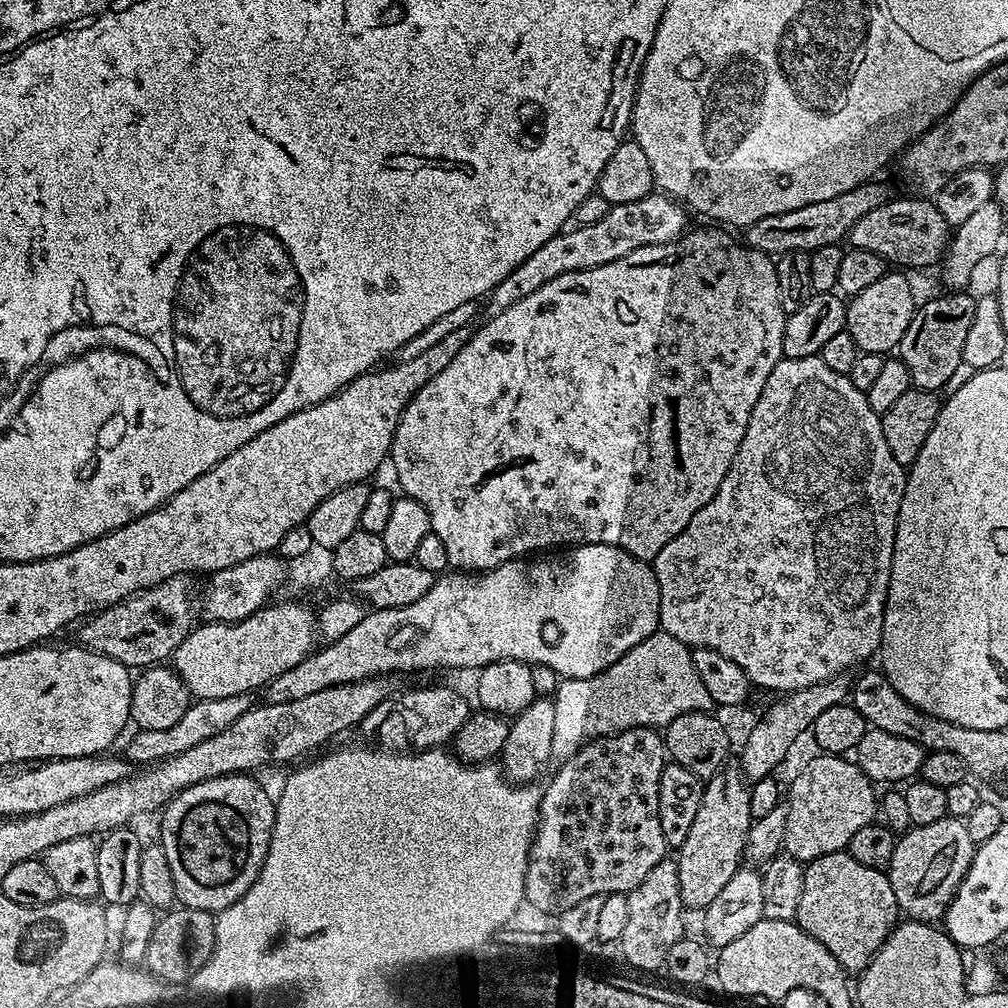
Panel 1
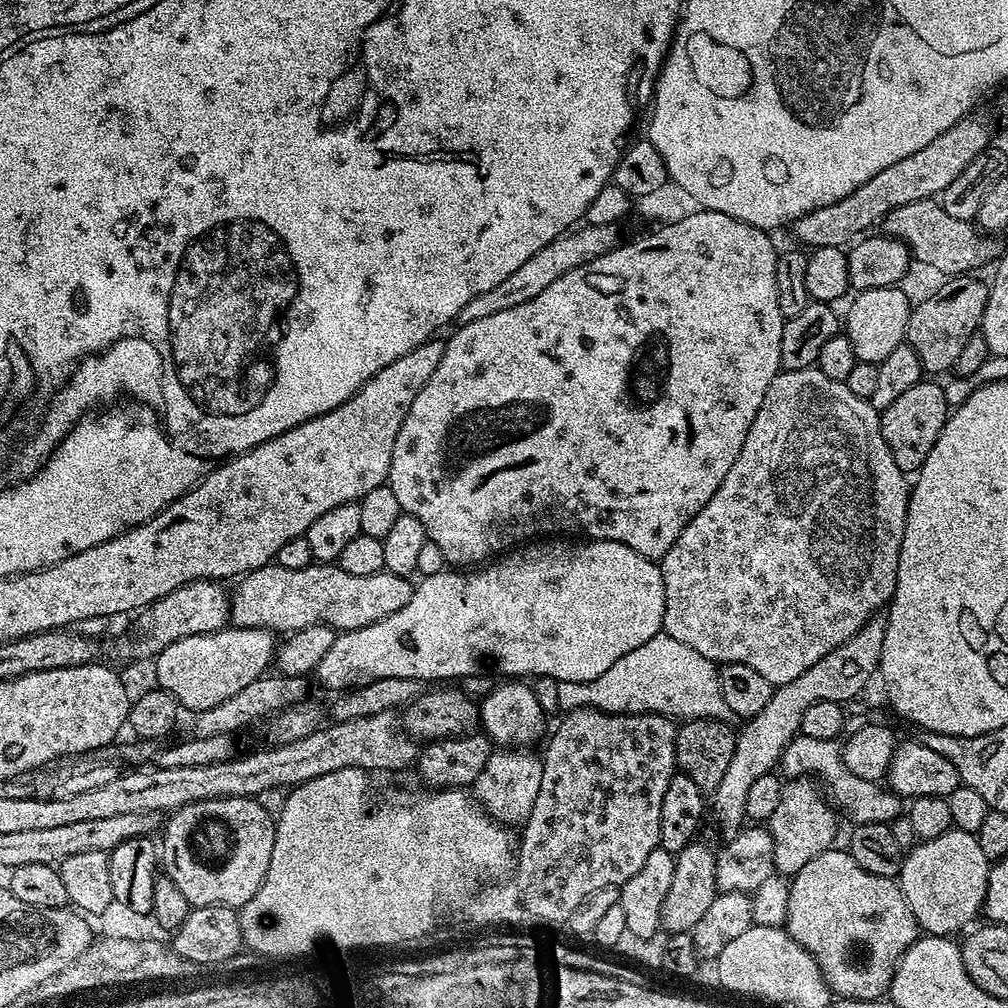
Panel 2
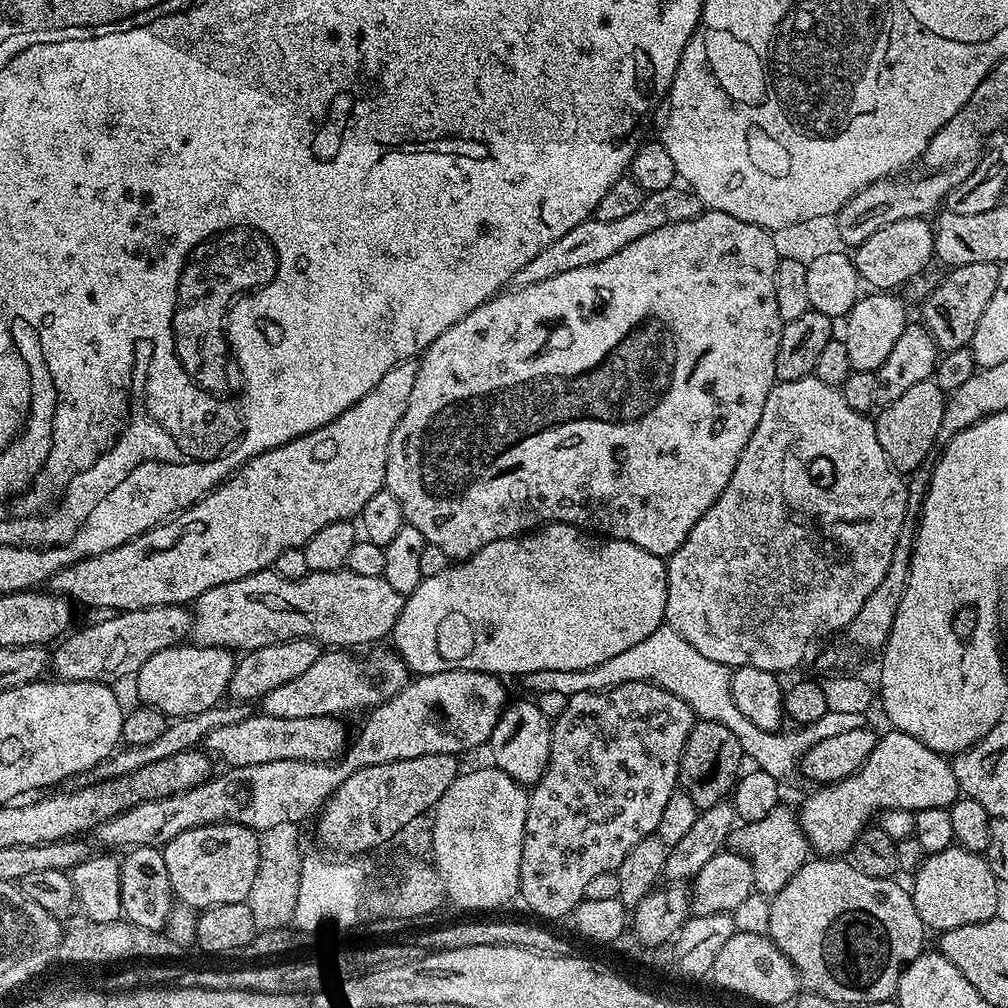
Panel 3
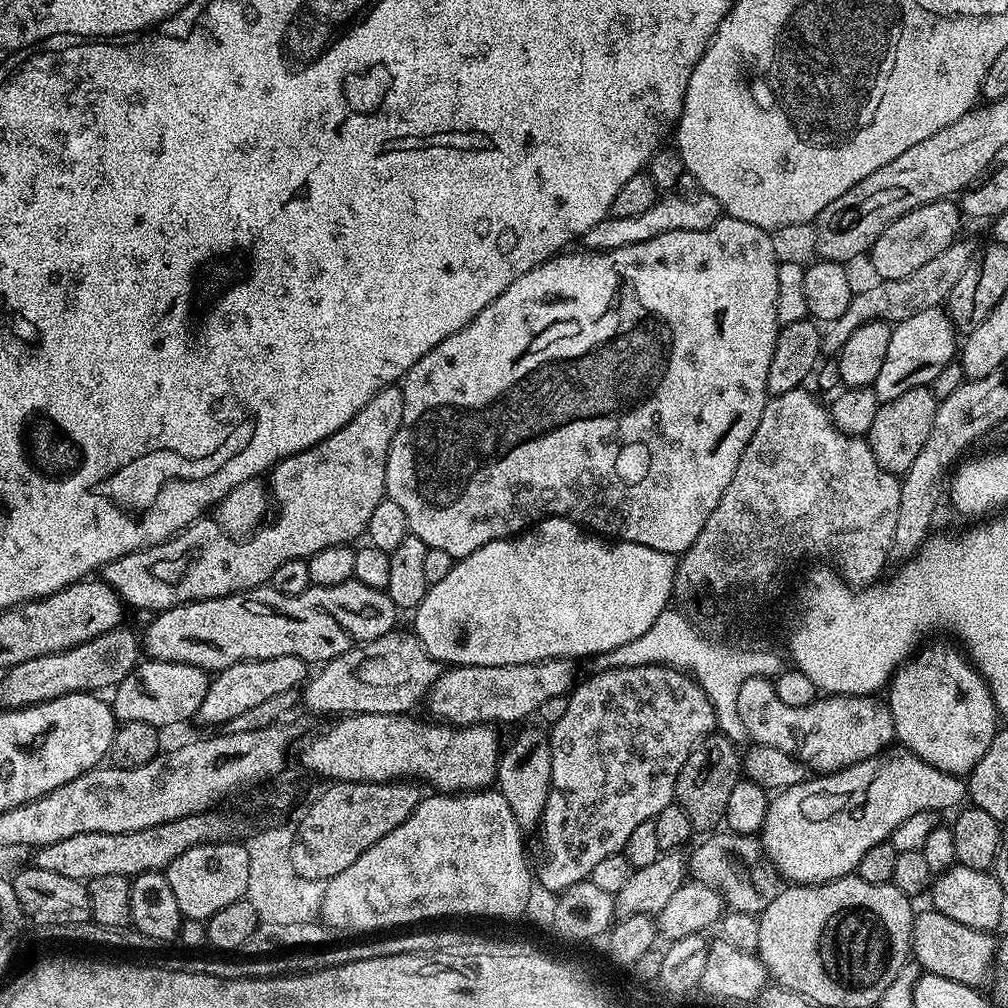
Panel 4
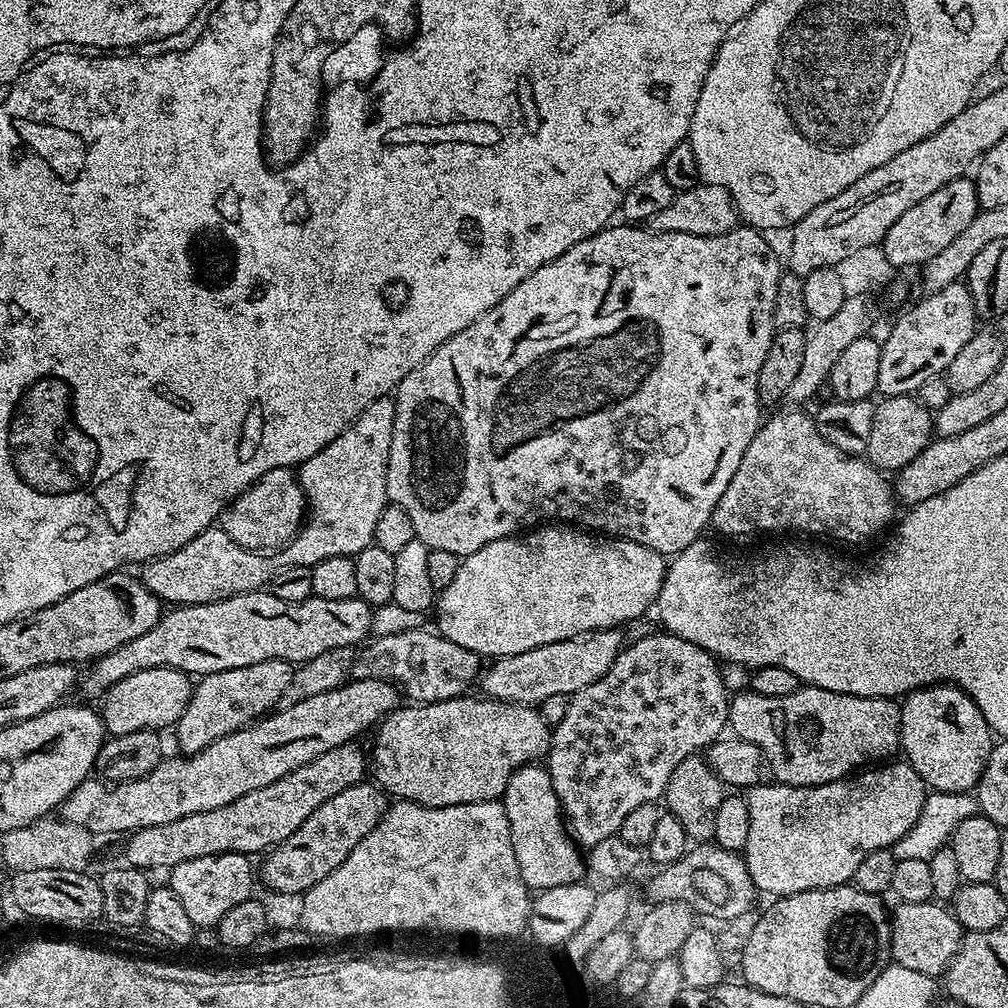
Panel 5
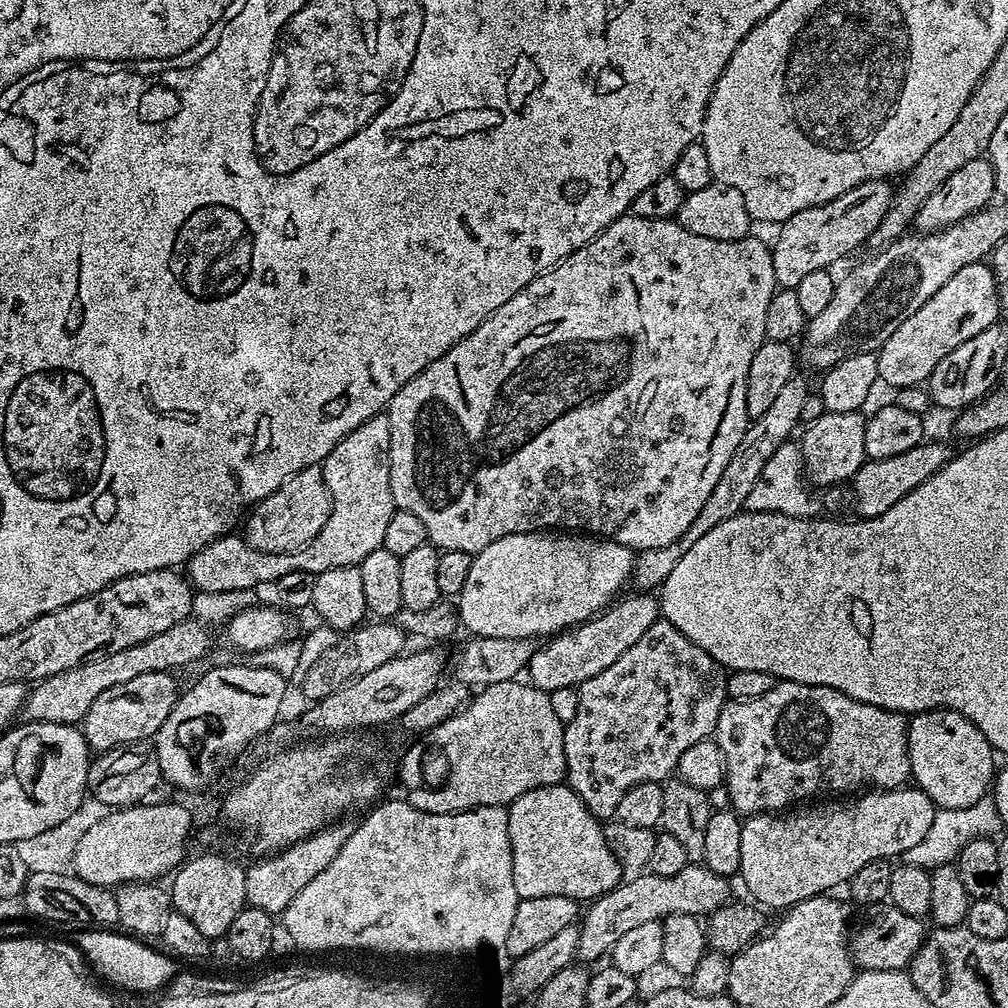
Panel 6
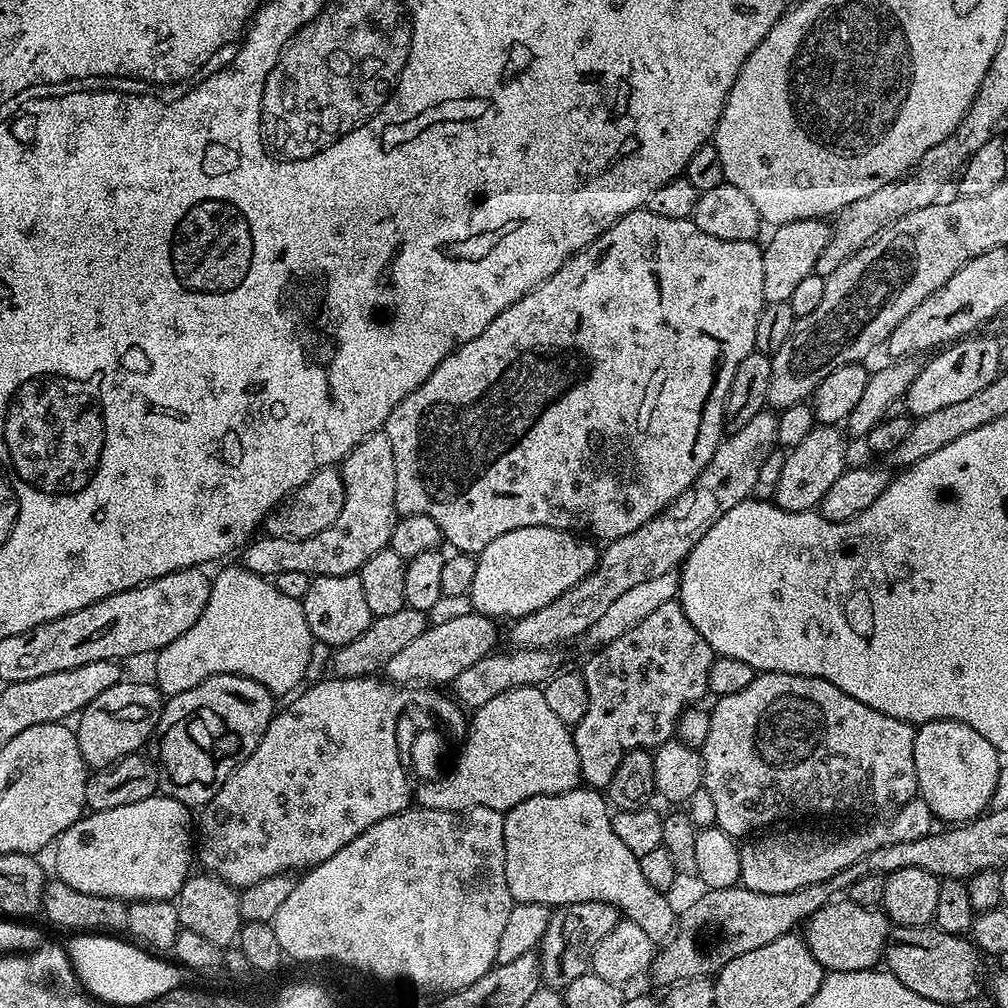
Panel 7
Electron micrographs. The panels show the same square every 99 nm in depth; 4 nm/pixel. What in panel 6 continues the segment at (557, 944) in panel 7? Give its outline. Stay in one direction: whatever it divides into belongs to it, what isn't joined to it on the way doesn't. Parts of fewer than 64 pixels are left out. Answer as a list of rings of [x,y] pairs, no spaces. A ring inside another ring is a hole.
[[[689,862],[685,868],[678,870],[678,874],[670,878],[651,874],[637,876],[640,876],[637,880],[625,879],[583,909],[582,919],[578,924],[578,956],[581,961],[593,962],[592,960],[598,959],[599,956],[607,957],[616,940],[622,938],[622,934],[635,930],[646,922],[654,922],[670,914],[690,914],[697,918],[707,918],[730,900],[729,881],[714,870],[705,868],[700,862]]]

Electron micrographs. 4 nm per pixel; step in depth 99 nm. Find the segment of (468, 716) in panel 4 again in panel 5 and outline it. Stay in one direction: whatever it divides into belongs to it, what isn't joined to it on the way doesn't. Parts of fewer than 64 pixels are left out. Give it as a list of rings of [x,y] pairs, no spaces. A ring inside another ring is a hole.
[[[600,628],[596,632],[587,632],[585,636],[575,636],[526,650],[526,654],[493,659],[492,666],[485,667],[479,677],[479,691],[493,700],[533,706],[540,705],[554,694],[572,696],[578,690],[590,686],[590,682],[598,682],[598,678],[602,678],[602,674],[606,674],[610,666],[614,666],[618,654],[626,644],[622,633],[620,628]]]

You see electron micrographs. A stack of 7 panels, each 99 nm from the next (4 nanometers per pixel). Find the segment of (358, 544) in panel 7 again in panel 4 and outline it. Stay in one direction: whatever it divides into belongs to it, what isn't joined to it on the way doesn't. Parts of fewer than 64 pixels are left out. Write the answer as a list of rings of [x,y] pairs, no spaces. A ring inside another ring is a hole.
[[[389,386],[378,390],[378,394],[374,394],[374,398],[370,398],[370,402],[366,402],[366,406],[362,406],[362,410],[358,410],[358,414],[354,414],[354,418],[350,418],[350,422],[346,422],[346,426],[342,426],[342,430],[338,430],[334,434],[330,434],[330,438],[326,438],[322,442],[318,442],[312,448],[302,450],[298,454],[294,454],[285,460],[279,460],[272,469],[270,475],[267,477],[266,484],[270,489],[271,499],[274,501],[274,512],[276,508],[276,517],[272,521],[261,523],[258,528],[247,538],[237,538],[228,536],[216,524],[212,518],[201,518],[195,520],[189,528],[184,528],[177,532],[175,536],[170,537],[169,540],[164,540],[160,544],[151,544],[149,548],[143,548],[137,552],[126,554],[122,558],[118,558],[104,565],[102,569],[102,578],[120,595],[121,600],[125,605],[136,608],[145,608],[148,614],[155,614],[157,612],[165,612],[167,608],[173,608],[179,604],[189,604],[195,600],[209,600],[210,598],[222,598],[229,596],[235,592],[245,592],[251,588],[258,588],[267,585],[271,581],[274,570],[278,570],[278,566],[282,566],[282,562],[290,562],[291,560],[307,560],[308,557],[313,556],[318,550],[324,550],[326,546],[336,546],[338,544],[352,544],[356,539],[363,537],[368,530],[368,523],[370,522],[370,514],[374,514],[374,506],[378,506],[380,500],[385,499],[386,493],[384,487],[386,486],[386,462],[388,461],[388,451],[392,445],[394,434],[398,434],[398,426],[402,422],[402,402],[404,401],[404,393],[399,387]]]

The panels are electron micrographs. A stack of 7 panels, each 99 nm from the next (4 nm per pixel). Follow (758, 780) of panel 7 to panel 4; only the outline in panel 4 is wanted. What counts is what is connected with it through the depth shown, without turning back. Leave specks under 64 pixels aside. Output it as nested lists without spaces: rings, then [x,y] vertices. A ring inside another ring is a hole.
[[[755,676],[754,678],[746,678],[746,682],[742,682],[742,690],[738,690],[738,718],[742,718],[742,726],[746,726],[749,737],[757,744],[765,744],[766,746],[774,746],[778,750],[782,750],[786,754],[790,754],[792,759],[799,760],[801,764],[807,766],[813,773],[827,774],[837,772],[843,768],[849,768],[851,764],[862,762],[866,758],[876,756],[879,752],[885,751],[896,740],[896,731],[894,730],[894,718],[890,714],[887,703],[883,699],[871,696],[834,696],[831,694],[821,695],[814,702],[810,702],[806,706],[786,706],[786,702],[778,699],[778,694],[774,694],[774,686],[772,680],[764,676]]]

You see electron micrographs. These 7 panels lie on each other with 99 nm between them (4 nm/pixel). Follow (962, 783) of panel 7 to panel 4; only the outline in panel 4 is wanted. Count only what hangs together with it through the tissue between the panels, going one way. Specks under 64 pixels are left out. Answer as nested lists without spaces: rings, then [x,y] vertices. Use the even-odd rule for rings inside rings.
[[[955,643],[927,644],[909,656],[886,685],[896,740],[922,762],[964,778],[994,742],[998,731],[996,703],[975,664]]]

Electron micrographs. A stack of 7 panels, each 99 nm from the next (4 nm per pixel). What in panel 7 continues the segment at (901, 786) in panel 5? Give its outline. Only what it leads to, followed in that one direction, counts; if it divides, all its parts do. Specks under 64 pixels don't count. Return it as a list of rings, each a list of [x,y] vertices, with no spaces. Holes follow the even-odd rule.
[[[919,798],[906,801],[880,819],[884,818],[885,820],[870,825],[868,832],[848,832],[845,836],[823,836],[820,832],[788,832],[785,836],[764,834],[749,839],[740,850],[740,884],[758,894],[790,894],[802,890],[804,886],[814,886],[814,882],[826,882],[838,874],[838,870],[854,866],[854,862],[871,851],[896,842],[914,842],[916,838],[931,836],[934,831],[930,806]]]

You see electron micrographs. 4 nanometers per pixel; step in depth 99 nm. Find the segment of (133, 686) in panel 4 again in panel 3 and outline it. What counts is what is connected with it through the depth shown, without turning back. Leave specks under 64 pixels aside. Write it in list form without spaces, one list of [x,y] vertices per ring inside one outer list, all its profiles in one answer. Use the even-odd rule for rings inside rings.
[[[180,642],[166,650],[158,650],[136,671],[136,696],[140,704],[149,704],[169,718],[202,714],[202,710],[217,707],[228,696],[230,678],[236,669],[237,657],[226,648],[207,648],[195,642]]]

